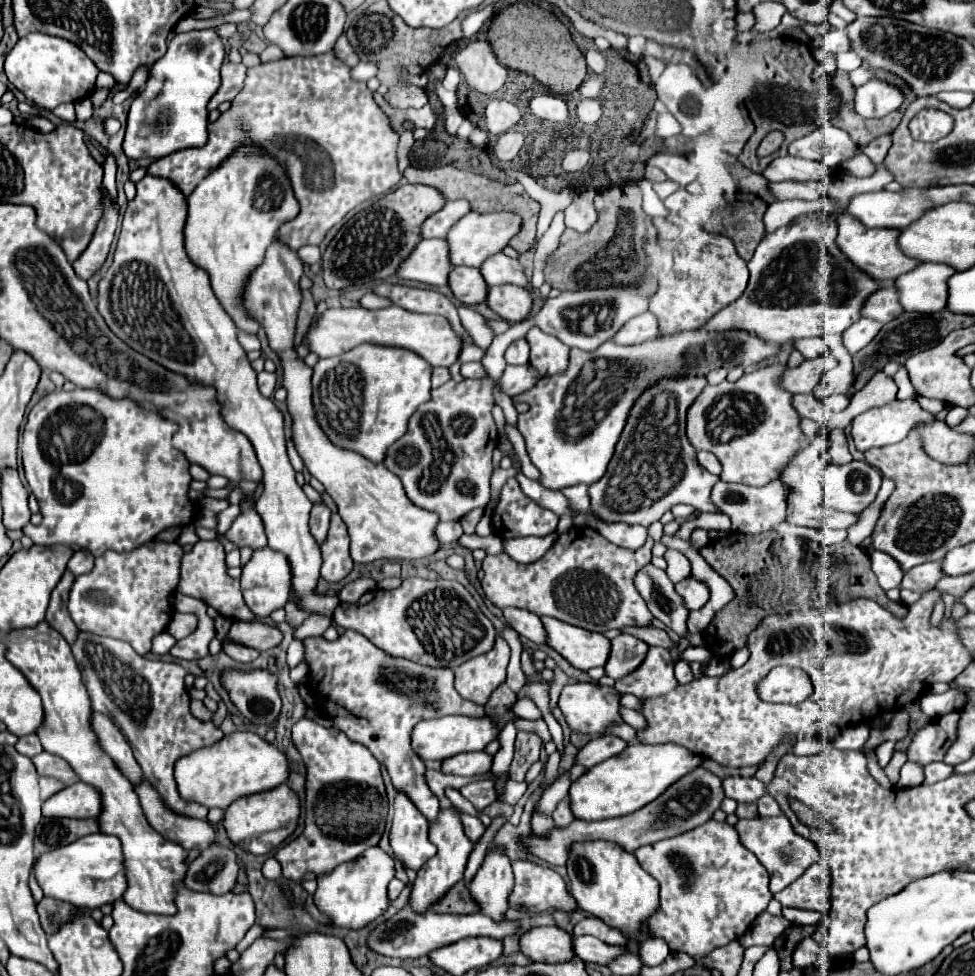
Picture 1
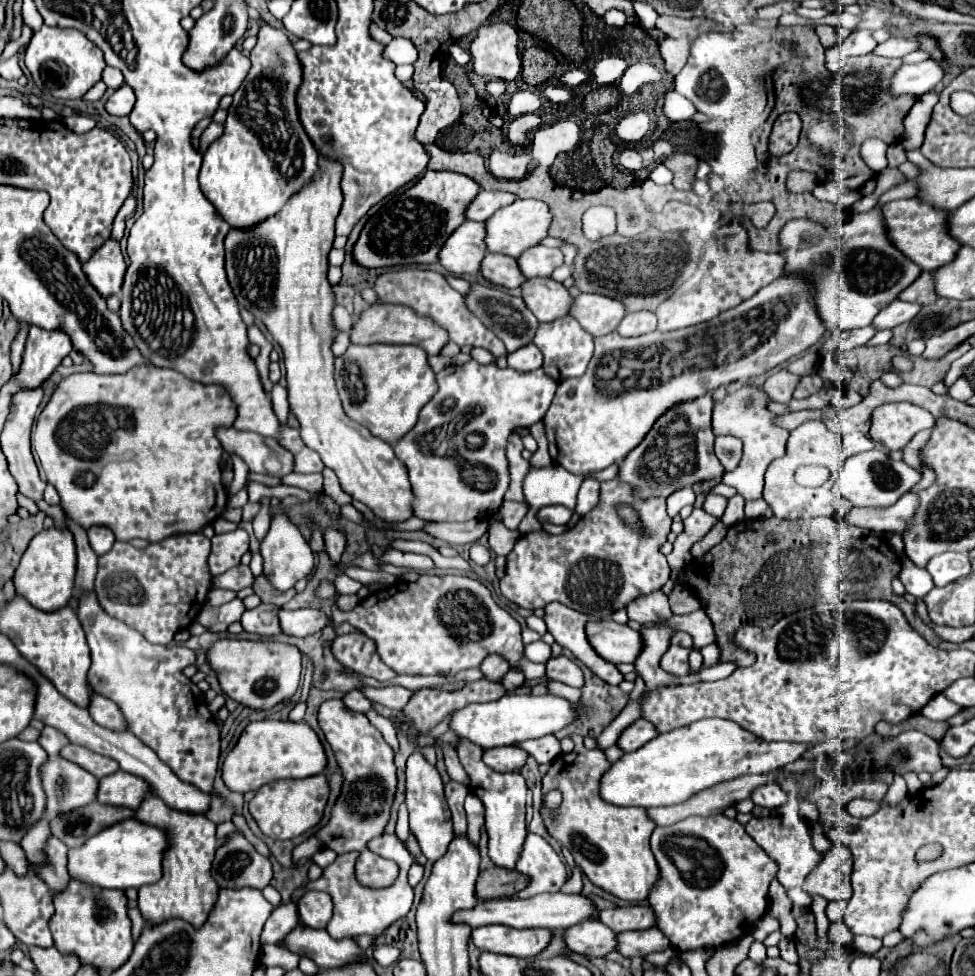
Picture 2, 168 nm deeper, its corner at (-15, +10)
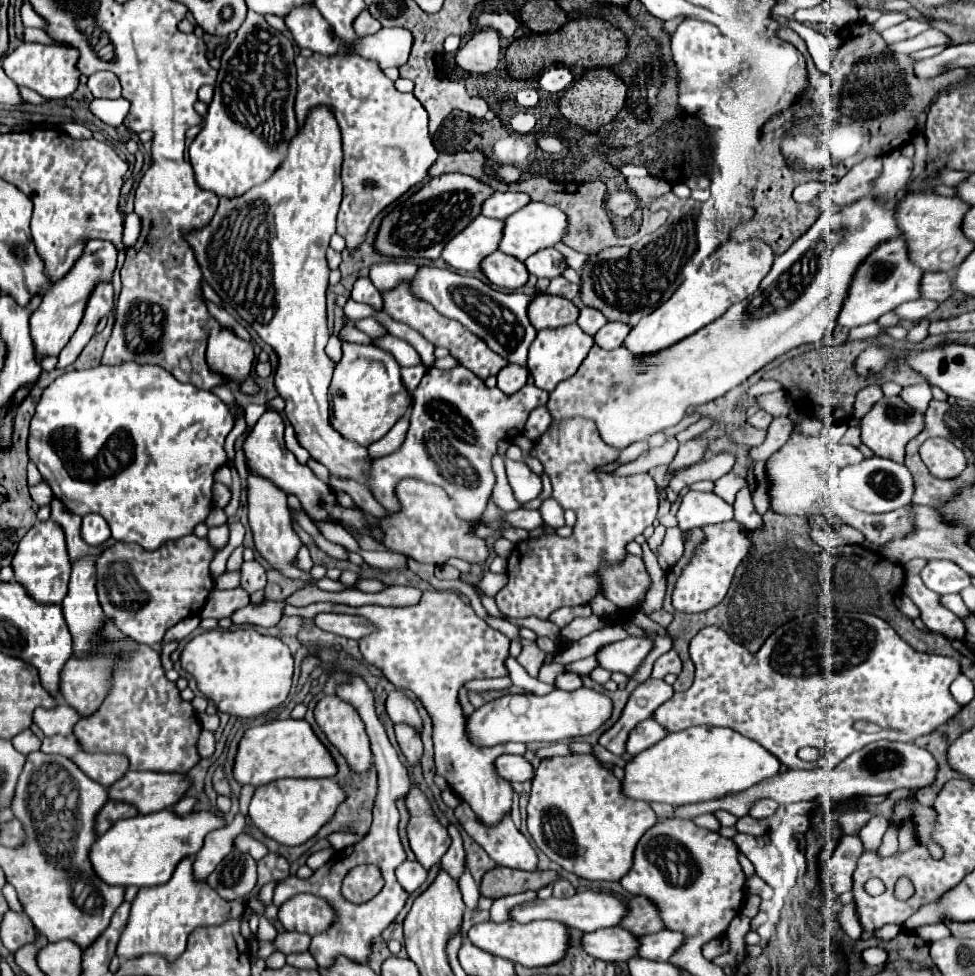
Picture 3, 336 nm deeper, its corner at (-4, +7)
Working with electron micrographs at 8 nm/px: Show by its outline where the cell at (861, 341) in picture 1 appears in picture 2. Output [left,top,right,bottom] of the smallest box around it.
[872,300,920,332]

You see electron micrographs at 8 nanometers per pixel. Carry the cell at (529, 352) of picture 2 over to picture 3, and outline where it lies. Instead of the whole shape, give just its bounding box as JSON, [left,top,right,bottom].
[497,363,527,395]

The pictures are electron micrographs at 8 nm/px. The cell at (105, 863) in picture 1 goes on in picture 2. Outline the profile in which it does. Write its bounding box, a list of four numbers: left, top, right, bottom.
[68,818,166,888]

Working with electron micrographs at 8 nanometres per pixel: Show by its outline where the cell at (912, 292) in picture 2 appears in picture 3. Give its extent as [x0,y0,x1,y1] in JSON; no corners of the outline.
[921,273,953,301]

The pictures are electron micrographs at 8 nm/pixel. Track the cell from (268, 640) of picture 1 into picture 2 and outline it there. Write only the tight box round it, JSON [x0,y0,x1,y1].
[278,608,328,638]

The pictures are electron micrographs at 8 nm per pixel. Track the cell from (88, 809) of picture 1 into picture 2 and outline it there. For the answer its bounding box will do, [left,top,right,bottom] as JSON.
[96,770,150,810]

